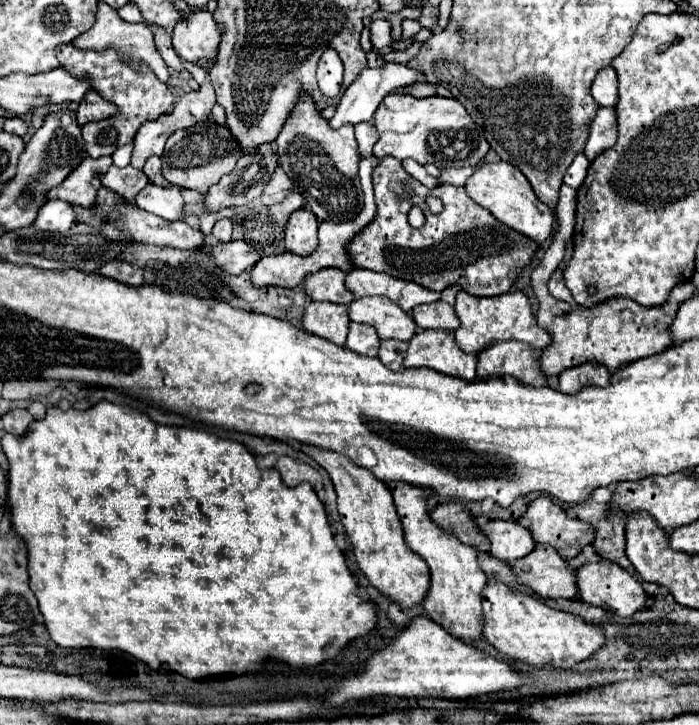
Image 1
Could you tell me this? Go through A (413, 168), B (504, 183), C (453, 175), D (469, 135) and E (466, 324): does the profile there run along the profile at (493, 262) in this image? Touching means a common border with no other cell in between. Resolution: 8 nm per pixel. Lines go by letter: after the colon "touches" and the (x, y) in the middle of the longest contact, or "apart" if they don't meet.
A: touches (417, 179)
B: touches (497, 219)
C: touches (451, 184)
D: touches (392, 156)
E: touches (484, 296)

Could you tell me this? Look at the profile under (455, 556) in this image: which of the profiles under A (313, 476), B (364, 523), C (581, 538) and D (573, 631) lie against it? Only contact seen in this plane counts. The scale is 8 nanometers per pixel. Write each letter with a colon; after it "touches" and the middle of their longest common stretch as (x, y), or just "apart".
A: apart
B: touches (407, 543)
C: apart
D: touches (482, 608)

